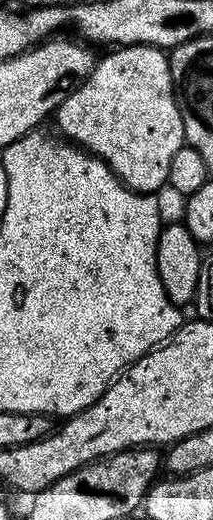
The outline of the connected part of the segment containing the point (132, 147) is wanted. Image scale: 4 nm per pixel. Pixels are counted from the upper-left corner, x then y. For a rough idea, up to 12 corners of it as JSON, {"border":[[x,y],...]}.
{"border":[[110,52],[54,119],[129,189],[186,143],[171,58]]}

